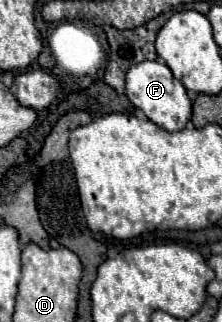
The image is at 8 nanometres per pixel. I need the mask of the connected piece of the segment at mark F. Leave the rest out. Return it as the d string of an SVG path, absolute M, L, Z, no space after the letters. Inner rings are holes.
M141 61L131 65L125 75L125 95L129 101L147 115L155 125L163 127L165 131L179 131L191 119L191 101L187 97L185 87L173 77L171 69L159 61Z

